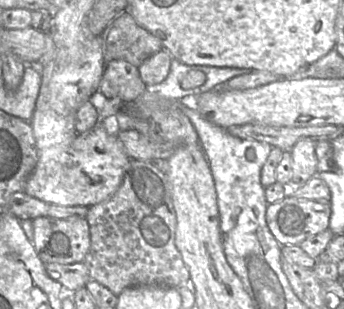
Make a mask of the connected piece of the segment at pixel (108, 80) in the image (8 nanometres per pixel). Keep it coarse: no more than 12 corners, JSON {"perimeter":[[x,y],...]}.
{"perimeter":[[125,60],[105,66],[98,89],[130,103],[146,88],[136,66]]}

